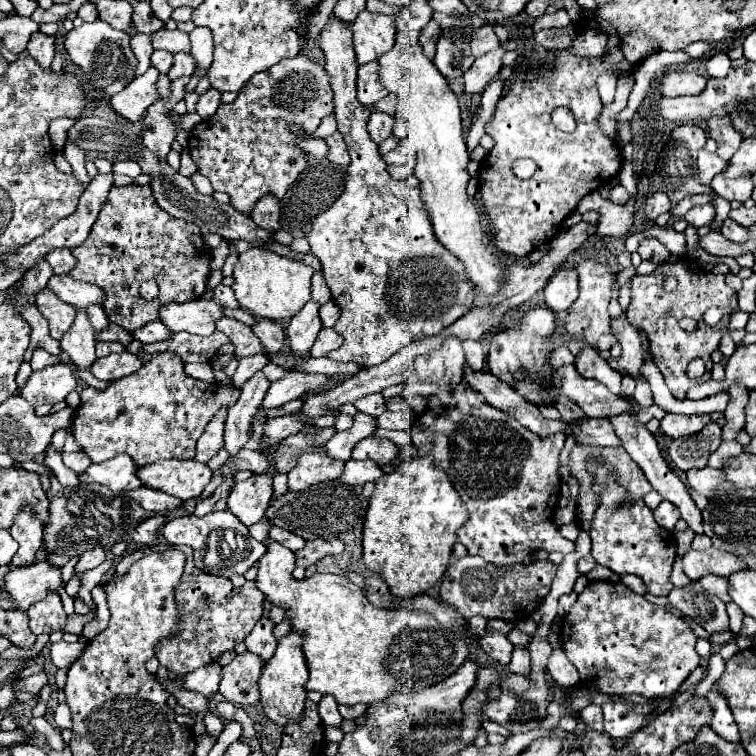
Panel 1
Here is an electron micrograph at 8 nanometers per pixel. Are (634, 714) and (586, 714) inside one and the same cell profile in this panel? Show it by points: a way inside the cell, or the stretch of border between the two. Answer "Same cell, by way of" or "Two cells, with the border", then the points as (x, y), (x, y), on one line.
Two cells, with the border (601, 706), (604, 719), (603, 730)

